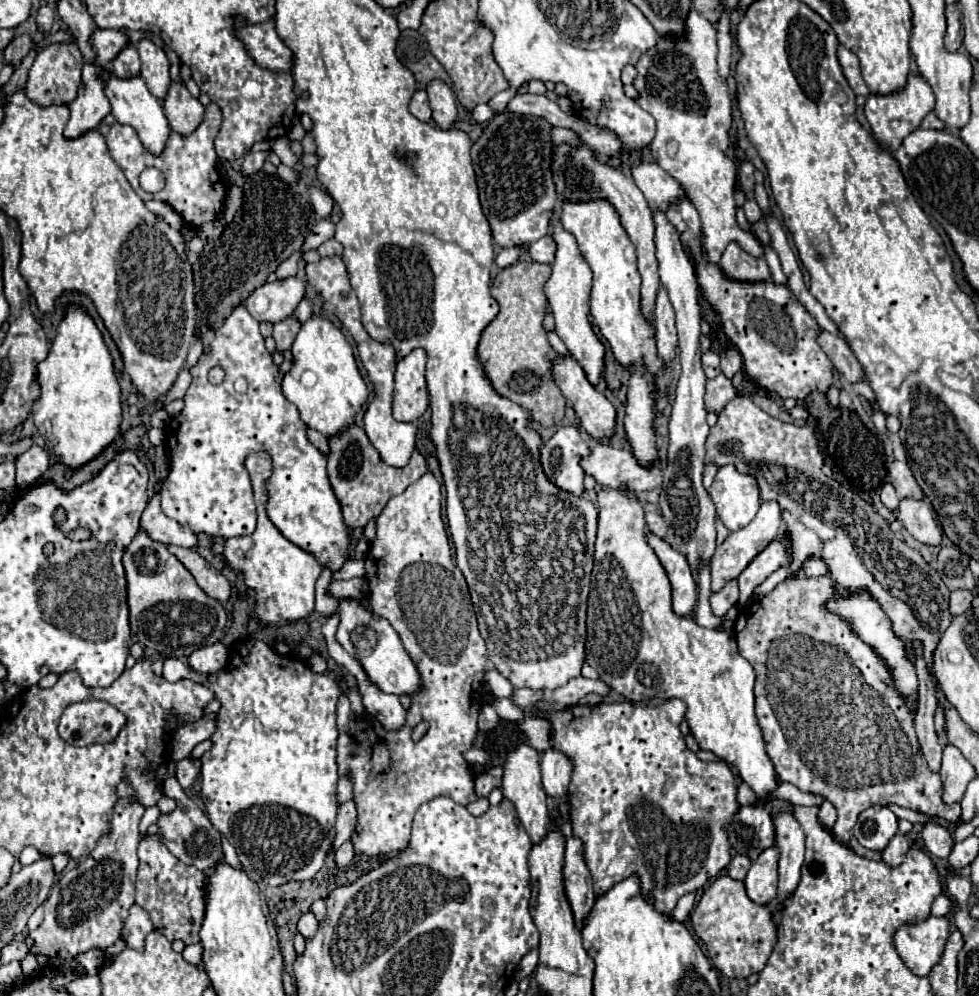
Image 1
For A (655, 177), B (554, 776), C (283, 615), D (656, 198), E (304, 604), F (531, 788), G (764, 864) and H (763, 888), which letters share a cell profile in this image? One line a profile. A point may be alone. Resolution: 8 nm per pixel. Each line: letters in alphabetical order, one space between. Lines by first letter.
A D
B
C E
F
G H

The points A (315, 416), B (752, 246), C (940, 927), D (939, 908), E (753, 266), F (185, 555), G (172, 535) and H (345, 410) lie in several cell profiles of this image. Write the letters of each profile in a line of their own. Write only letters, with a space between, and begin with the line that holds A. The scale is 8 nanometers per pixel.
A H
B
C
D
E
F
G

